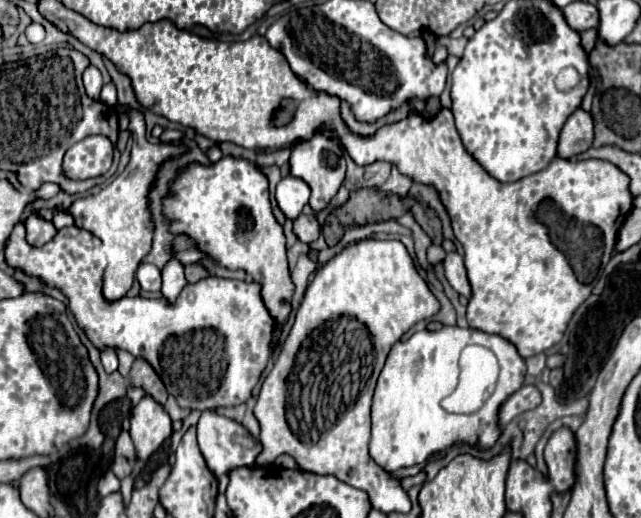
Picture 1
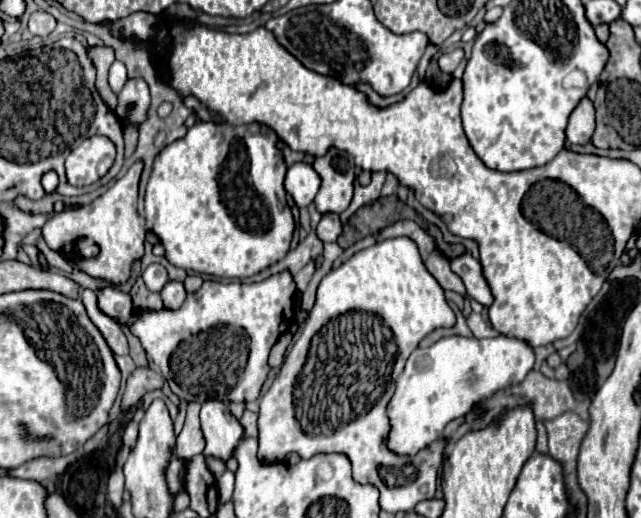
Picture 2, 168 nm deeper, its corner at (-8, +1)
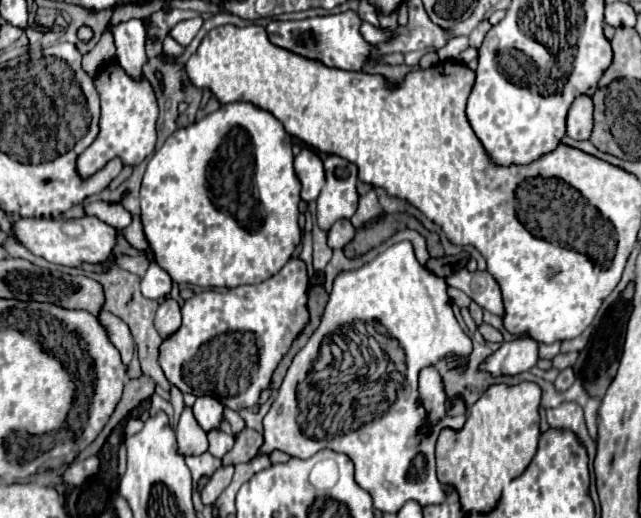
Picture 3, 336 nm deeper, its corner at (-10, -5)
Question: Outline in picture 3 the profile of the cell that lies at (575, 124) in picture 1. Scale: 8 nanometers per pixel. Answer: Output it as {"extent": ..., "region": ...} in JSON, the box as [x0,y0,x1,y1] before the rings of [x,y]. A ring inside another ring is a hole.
{"extent":[566,96,592,140],"region":[[[578,96],[568,110],[568,130],[566,134],[574,140],[588,140],[592,134],[592,98]]]}

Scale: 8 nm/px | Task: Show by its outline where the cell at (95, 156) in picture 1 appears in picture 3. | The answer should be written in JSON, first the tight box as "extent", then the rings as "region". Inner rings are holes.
{"extent":[76,62,158,180],"region":[[[110,62],[98,72],[94,84],[98,88],[100,104],[102,104],[100,134],[76,160],[76,172],[82,180],[94,176],[98,170],[102,170],[102,166],[106,166],[106,162],[110,162],[116,156],[120,156],[124,164],[136,166],[148,154],[152,154],[156,144],[154,126],[158,118],[158,104],[148,80],[142,78],[142,82],[136,82],[130,76],[126,76],[116,62]]]}

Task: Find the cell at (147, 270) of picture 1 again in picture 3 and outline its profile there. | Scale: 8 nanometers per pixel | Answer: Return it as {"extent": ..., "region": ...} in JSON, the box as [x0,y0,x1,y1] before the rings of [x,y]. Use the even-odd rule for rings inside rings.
{"extent":[142,262,172,298],"region":[[[156,262],[150,264],[146,276],[142,278],[142,294],[146,298],[162,298],[170,292],[172,288],[172,278],[168,276],[166,270],[162,270]]]}

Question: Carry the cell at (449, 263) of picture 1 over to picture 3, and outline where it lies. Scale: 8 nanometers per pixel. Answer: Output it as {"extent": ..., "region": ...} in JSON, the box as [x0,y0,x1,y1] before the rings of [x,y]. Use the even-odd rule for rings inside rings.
{"extent":[446,268,504,316],"region":[[[466,268],[454,272],[452,276],[446,278],[448,286],[454,286],[462,292],[466,292],[480,308],[502,316],[504,306],[502,306],[502,296],[500,296],[500,286],[488,272],[468,272]]]}

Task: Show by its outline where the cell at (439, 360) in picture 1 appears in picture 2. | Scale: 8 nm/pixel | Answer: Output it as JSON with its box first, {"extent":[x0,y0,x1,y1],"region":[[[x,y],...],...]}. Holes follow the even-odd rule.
{"extent":[388,336,534,456],"region":[[[450,336],[438,340],[430,348],[418,348],[416,352],[410,354],[406,368],[396,382],[394,398],[388,404],[388,416],[392,424],[392,432],[388,436],[388,448],[392,448],[396,454],[408,454],[408,456],[416,454],[418,450],[426,448],[432,440],[438,440],[444,432],[444,426],[450,420],[464,416],[472,408],[472,404],[494,394],[498,388],[508,388],[512,384],[518,384],[532,370],[532,366],[534,366],[534,350],[524,340],[508,336],[496,336],[484,340]],[[476,370],[478,370],[478,382],[472,378],[472,372]]]}

